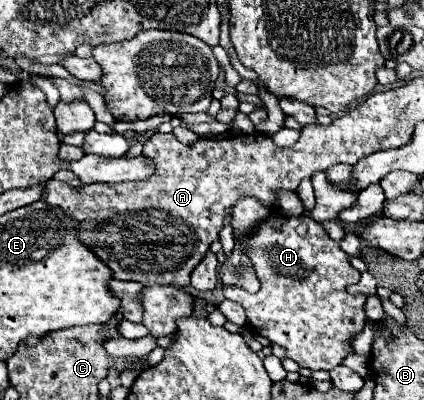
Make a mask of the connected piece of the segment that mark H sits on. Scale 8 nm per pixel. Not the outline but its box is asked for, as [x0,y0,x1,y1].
[223,214,365,370]

